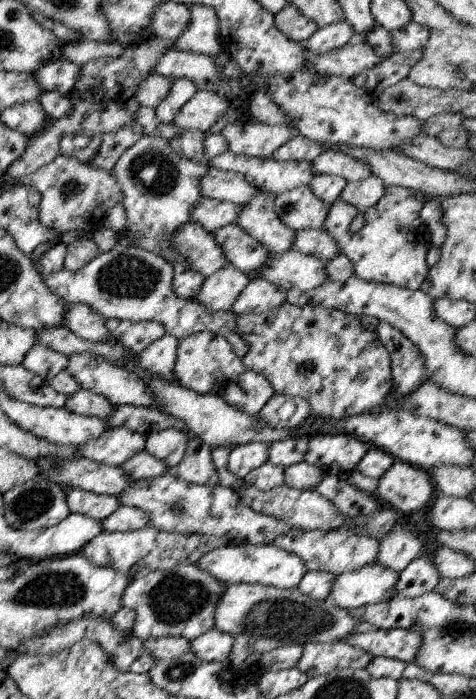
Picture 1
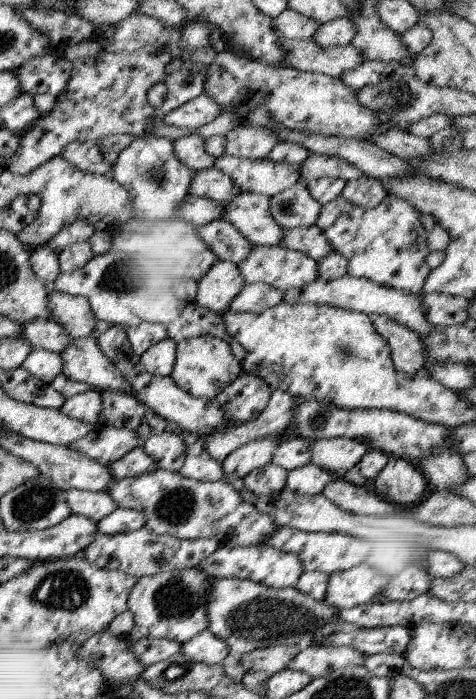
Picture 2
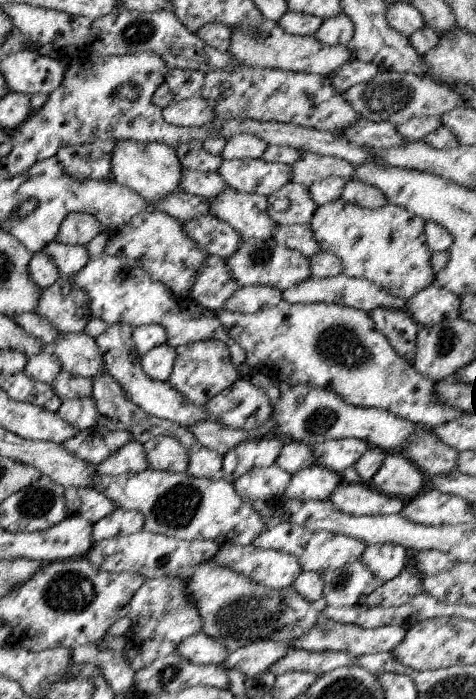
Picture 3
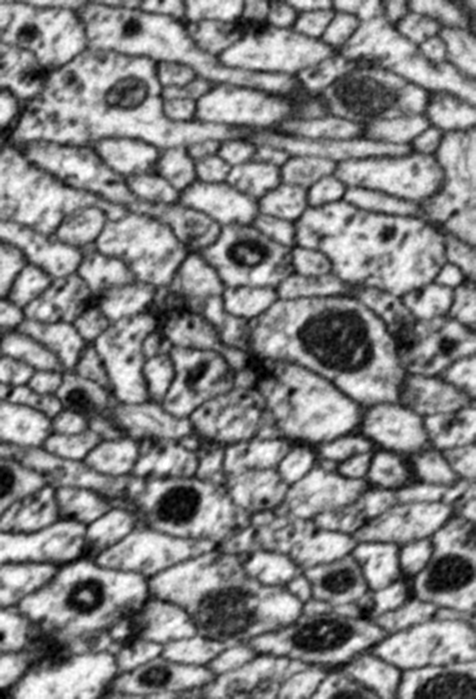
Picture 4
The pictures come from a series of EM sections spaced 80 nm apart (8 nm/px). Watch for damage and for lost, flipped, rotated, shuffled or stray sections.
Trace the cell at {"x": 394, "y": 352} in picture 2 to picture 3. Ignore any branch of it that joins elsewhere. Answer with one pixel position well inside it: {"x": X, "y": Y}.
{"x": 399, "y": 329}

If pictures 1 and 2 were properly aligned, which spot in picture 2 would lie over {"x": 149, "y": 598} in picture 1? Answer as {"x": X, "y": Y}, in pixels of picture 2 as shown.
{"x": 149, "y": 598}

